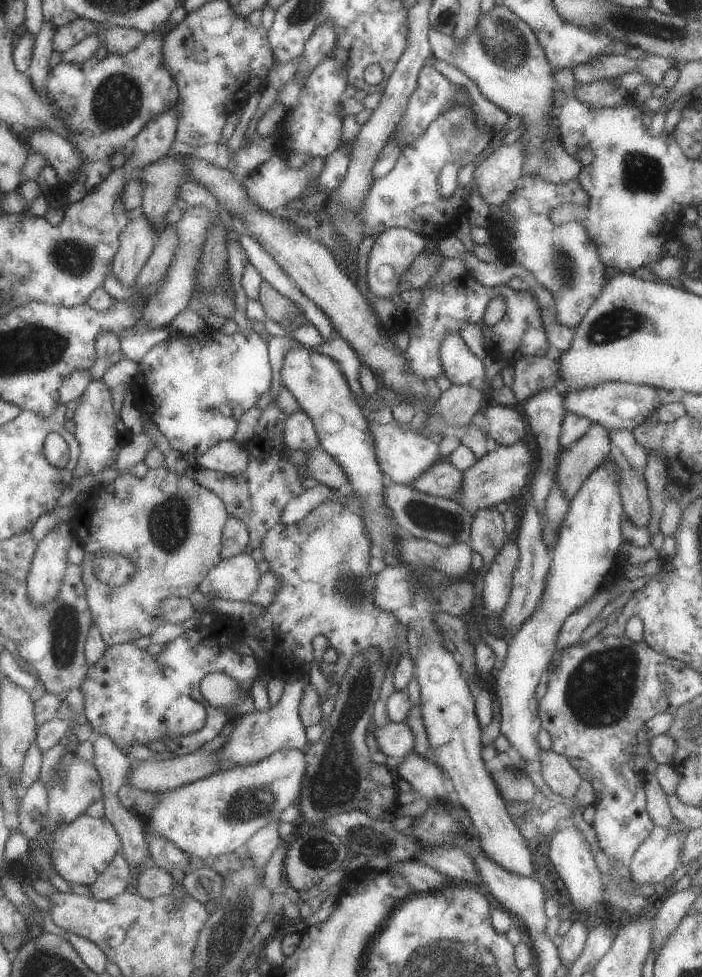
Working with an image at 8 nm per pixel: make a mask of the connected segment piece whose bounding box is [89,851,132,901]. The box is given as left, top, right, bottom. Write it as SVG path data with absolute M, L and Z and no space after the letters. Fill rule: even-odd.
M121 852L111 860L105 871L89 886L90 898L95 901L108 900L117 894L130 889L132 877L127 862L122 858Z

